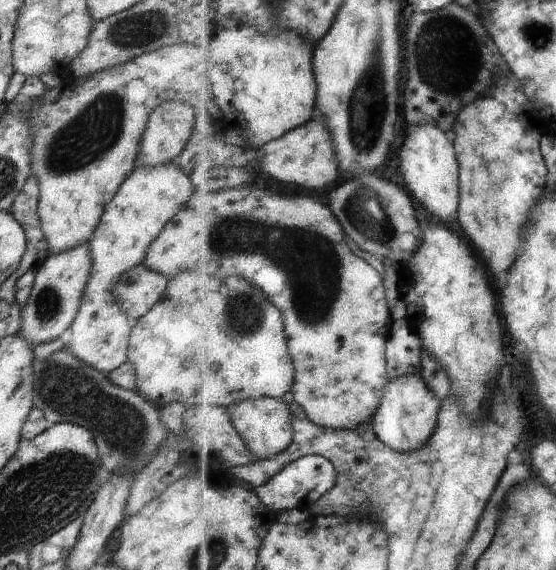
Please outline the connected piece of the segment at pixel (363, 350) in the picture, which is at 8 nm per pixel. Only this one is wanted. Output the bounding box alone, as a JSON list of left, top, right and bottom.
[143,188,394,430]

